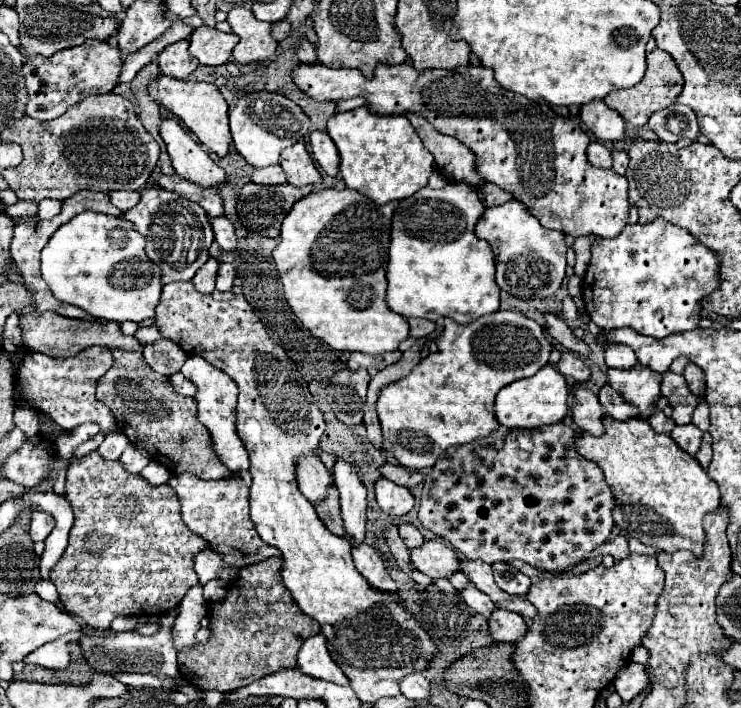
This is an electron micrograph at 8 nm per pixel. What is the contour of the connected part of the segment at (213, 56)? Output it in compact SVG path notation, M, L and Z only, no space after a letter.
M201 25L195 29L195 33L189 37L189 51L193 57L199 59L201 65L223 65L229 61L233 47L237 45L239 37L235 33L221 33L217 29L211 29L207 25Z

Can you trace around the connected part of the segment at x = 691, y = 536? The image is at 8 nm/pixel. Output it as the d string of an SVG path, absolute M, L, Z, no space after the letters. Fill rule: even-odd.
M603 415L603 425L605 433L599 437L593 437L591 433L579 433L575 439L577 453L601 467L605 473L605 481L613 491L615 497L615 509L613 509L613 519L615 525L621 527L627 537L637 537L645 545L655 547L657 551L679 551L687 549L693 555L701 557L703 555L703 515L713 513L719 507L719 487L715 481L709 479L705 469L691 457L689 453L683 453L677 443L665 435L665 433L655 433L651 425L641 419L641 417L631 417L627 421L615 421L613 417Z

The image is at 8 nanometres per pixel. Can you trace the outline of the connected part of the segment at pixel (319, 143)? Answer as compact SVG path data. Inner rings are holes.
M313 131L311 133L311 151L313 157L317 159L317 163L321 165L321 169L335 177L339 171L339 153L335 143L331 141L331 137L325 131Z

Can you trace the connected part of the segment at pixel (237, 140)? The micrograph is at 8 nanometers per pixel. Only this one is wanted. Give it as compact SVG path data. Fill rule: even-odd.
M269 91L243 95L231 109L229 123L237 153L241 153L243 159L253 167L267 167L279 163L281 151L301 141L311 127L309 117L299 109L299 105L279 93Z

